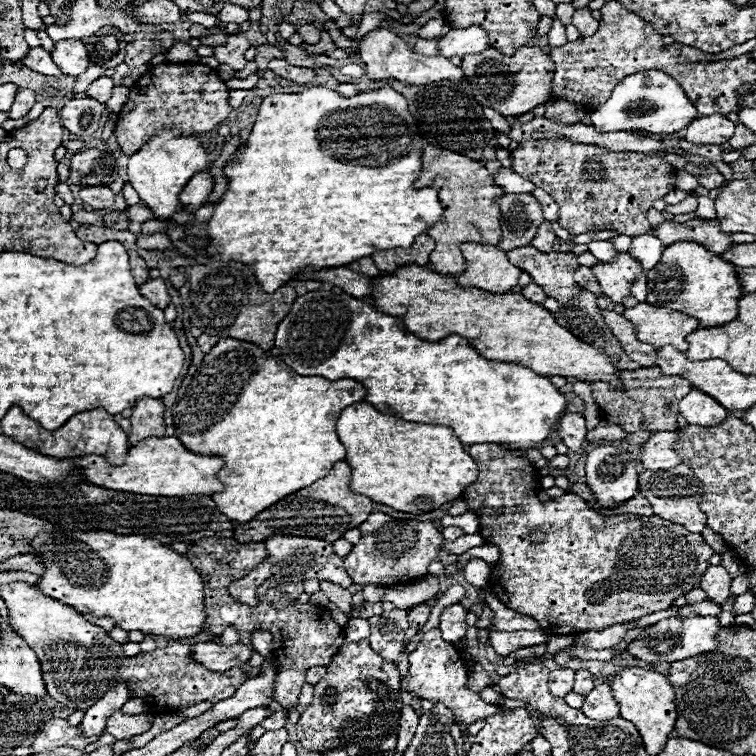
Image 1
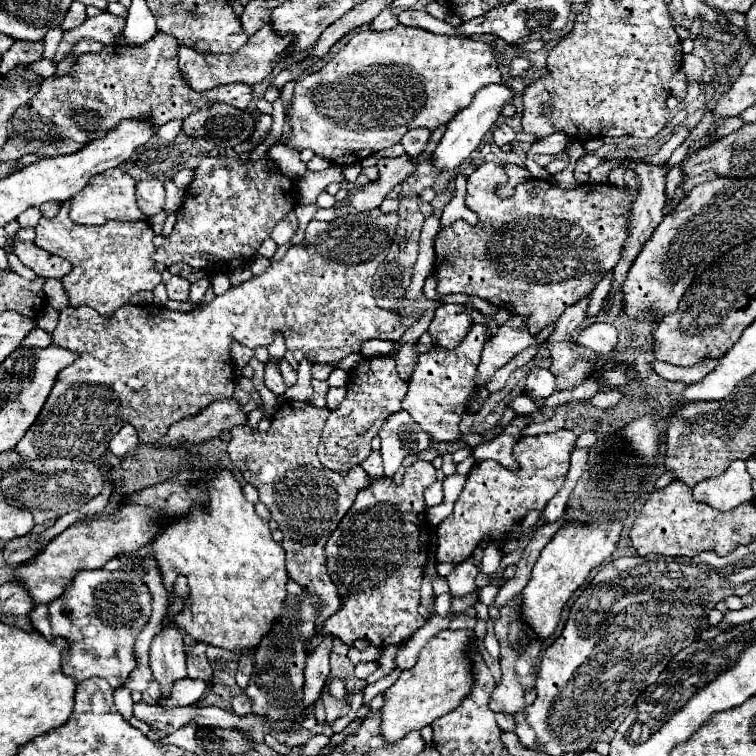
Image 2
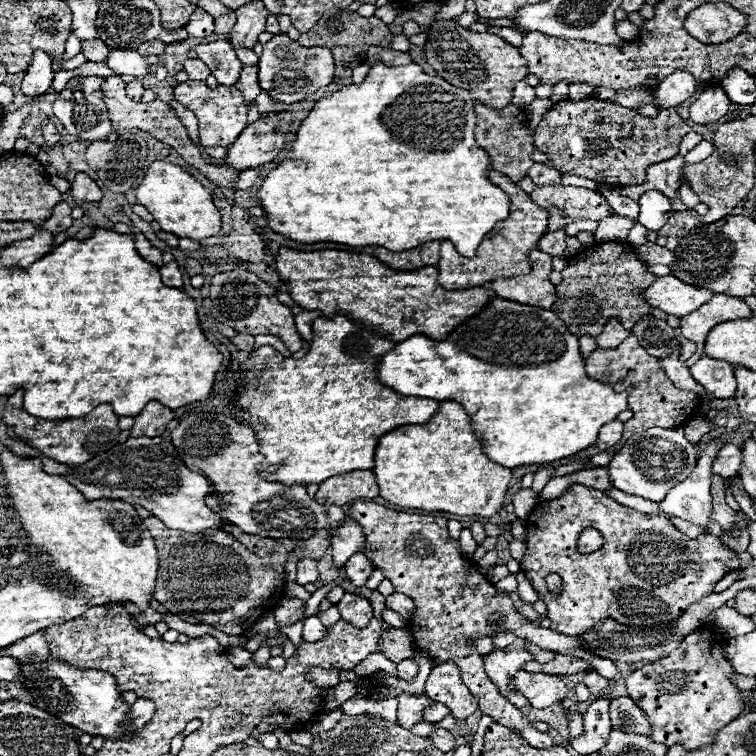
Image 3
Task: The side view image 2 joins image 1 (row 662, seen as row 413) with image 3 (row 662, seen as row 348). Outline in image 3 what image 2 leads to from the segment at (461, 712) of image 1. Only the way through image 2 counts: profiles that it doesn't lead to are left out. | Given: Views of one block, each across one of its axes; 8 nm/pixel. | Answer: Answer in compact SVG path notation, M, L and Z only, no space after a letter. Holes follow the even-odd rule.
M360 500L350 506L348 516L358 526L362 526L364 532L362 554L368 556L368 560L376 570L384 572L384 578L394 584L396 592L408 594L414 600L416 604L414 622L410 616L408 628L414 636L416 648L430 658L432 666L454 662L460 668L462 682L470 688L472 696L478 700L478 710L490 716L492 720L496 720L498 724L518 730L520 736L530 746L546 748L546 746L554 746L554 740L550 738L550 734L536 730L534 724L518 708L506 702L506 698L498 696L498 690L486 676L484 666L478 664L478 652L472 646L474 636L492 634L492 628L488 626L488 618L492 612L500 612L504 618L502 624L516 636L526 638L544 650L554 650L556 654L572 654L582 660L590 660L590 664L598 674L602 674L608 680L620 680L620 670L616 664L606 658L590 656L582 646L580 638L556 634L550 628L540 628L532 624L522 614L518 614L508 594L494 594L494 586L482 574L474 572L474 564L460 554L458 542L452 542L448 538L446 518L396 512L380 504L360 502Z

